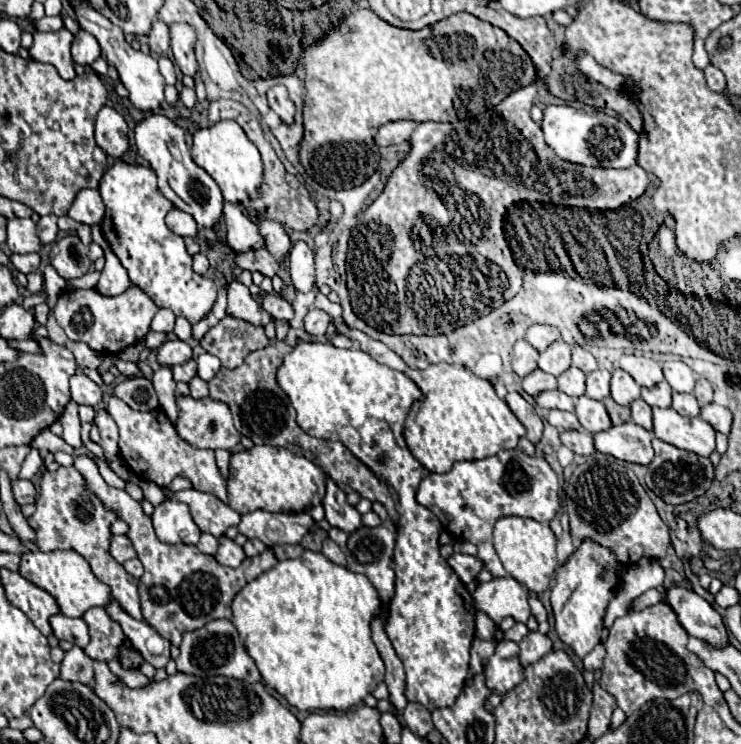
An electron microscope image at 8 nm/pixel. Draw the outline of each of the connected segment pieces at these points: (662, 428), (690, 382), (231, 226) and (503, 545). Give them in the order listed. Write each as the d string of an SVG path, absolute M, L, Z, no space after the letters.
M654 407L652 419L654 435L678 449L686 449L702 457L710 457L710 453L716 449L716 431L700 417L682 417L672 407Z
M680 359L666 361L662 365L662 369L664 369L666 381L670 383L670 387L674 391L678 391L678 393L692 393L696 375L694 375L694 371L684 361L680 361Z
M224 201L222 219L226 225L226 241L234 251L264 249L264 243L258 235L258 227L242 213L238 205Z
M502 517L494 525L494 549L504 565L504 569L522 585L526 585L534 593L542 593L548 589L552 573L556 571L554 555L556 555L556 537L548 525L542 525L532 519L522 517Z

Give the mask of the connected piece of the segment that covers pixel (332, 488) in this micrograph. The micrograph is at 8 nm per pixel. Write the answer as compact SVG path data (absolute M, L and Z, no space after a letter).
M326 477L326 495L322 507L326 511L326 521L332 527L338 527L346 533L354 533L362 525L360 513L352 505L348 505L346 493L330 477Z

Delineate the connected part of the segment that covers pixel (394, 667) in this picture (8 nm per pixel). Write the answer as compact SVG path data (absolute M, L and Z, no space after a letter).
M384 603L380 605L378 615L372 619L372 639L378 647L378 653L386 665L386 685L390 691L390 701L396 705L398 711L404 709L404 705L408 703L404 697L404 667L402 661L396 657L396 651L392 649L386 631L384 631Z

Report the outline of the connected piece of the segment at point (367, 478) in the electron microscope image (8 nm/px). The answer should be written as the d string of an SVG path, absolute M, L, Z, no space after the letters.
M272 343L264 349L252 351L244 363L236 369L226 369L222 367L212 381L208 381L210 387L210 397L216 397L218 401L228 401L232 415L234 415L234 425L236 429L244 435L250 437L256 445L274 445L274 447L284 447L292 453L298 453L318 467L322 467L334 481L350 483L354 491L358 491L362 497L370 501L380 501L386 505L388 515L398 521L398 511L396 511L396 501L388 489L388 485L378 481L378 477L356 457L352 455L344 445L338 441L326 441L326 439L316 439L308 433L304 433L296 419L294 419L294 407L290 405L286 393L280 389L276 383L276 369L280 361L284 359L284 351L278 343Z

